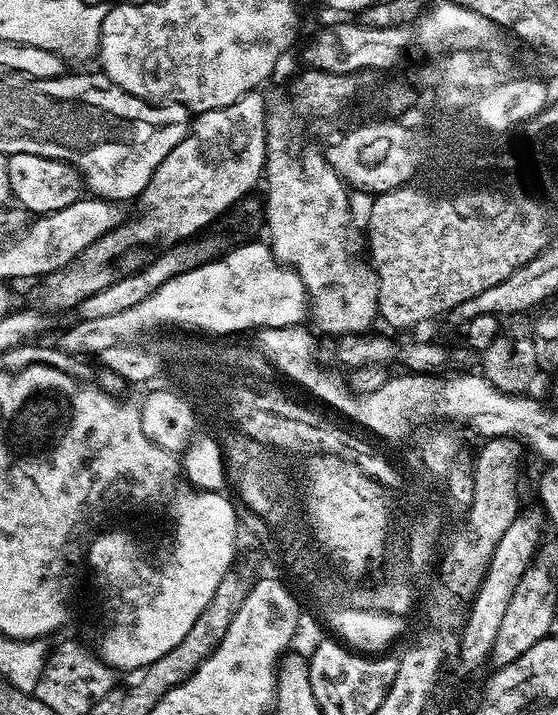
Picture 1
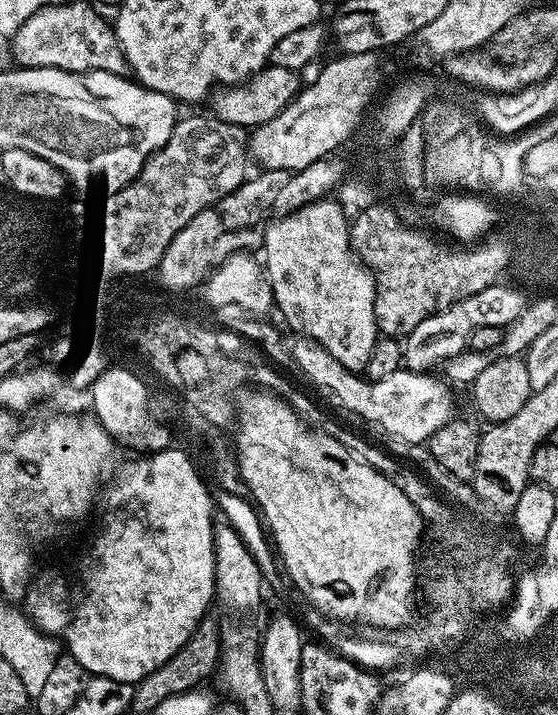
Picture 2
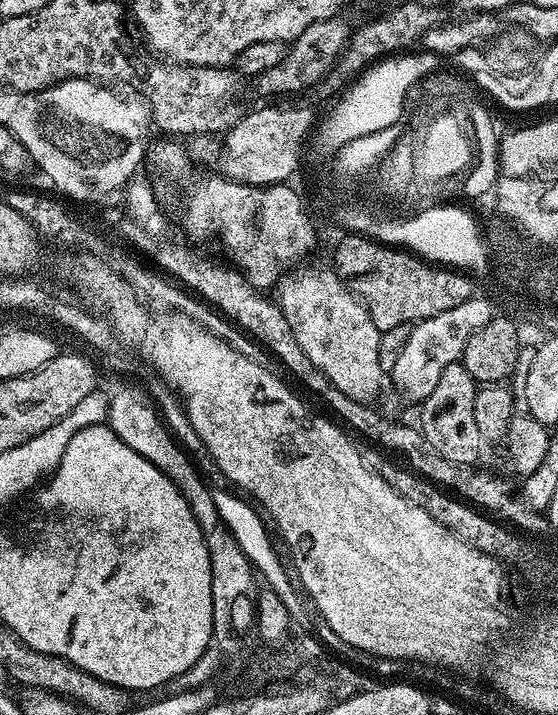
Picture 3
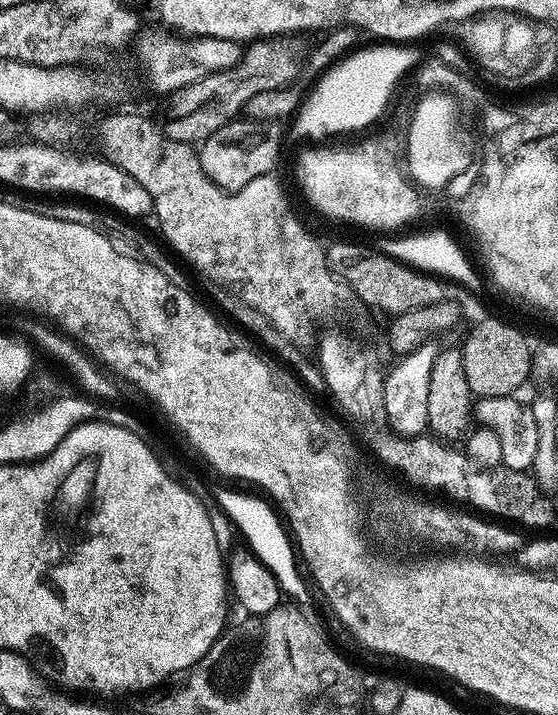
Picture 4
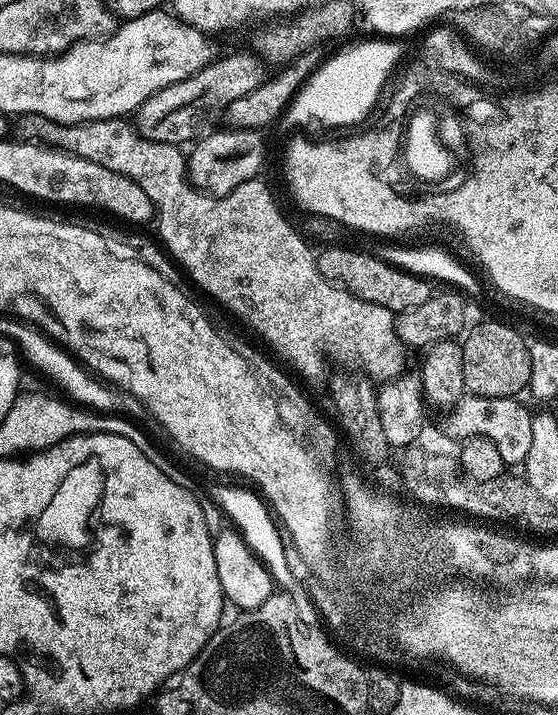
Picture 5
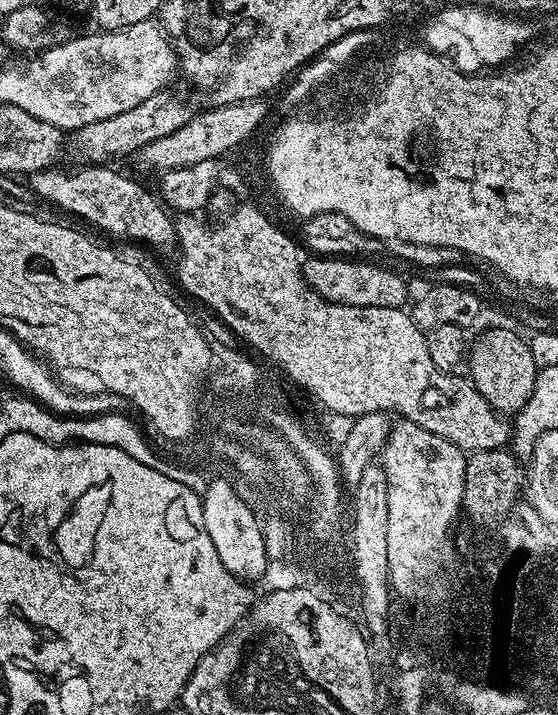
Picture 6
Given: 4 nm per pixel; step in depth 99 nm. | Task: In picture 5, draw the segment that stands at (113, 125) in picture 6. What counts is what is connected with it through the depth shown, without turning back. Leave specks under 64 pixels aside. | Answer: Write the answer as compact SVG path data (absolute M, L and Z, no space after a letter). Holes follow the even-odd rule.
M240 52L234 56L224 56L221 60L220 57L213 59L202 70L190 74L190 78L182 78L182 82L174 82L174 86L166 86L158 90L158 94L146 98L146 102L142 102L142 106L134 113L134 127L147 140L187 145L212 126L207 124L214 123L219 116L221 119L227 113L230 102L242 98L242 94L250 94L250 90L259 86L265 76L266 72Z

